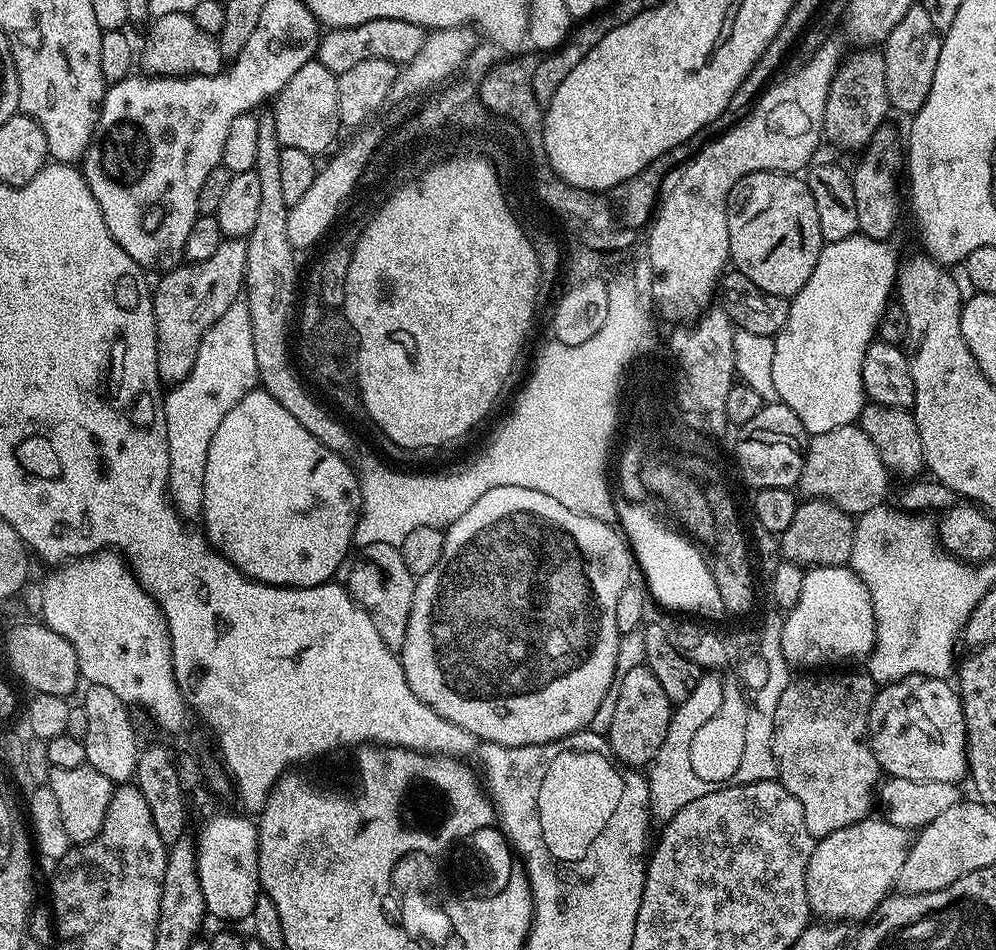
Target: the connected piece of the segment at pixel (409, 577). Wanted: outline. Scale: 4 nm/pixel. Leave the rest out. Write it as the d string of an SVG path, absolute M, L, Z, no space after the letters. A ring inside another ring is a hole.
M374 542L363 545L359 551L360 557L351 561L352 569L346 579L348 593L358 606L362 606L362 610L366 610L366 614L370 614L370 622L374 622L374 626L378 626L378 634L382 634L382 642L386 642L391 652L399 653L406 642L417 577L407 569L397 545Z

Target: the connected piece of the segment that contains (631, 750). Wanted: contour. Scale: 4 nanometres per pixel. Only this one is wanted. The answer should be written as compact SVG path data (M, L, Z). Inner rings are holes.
M647 666L630 670L630 674L619 677L611 703L614 706L614 718L610 718L606 739L613 757L621 765L637 770L651 765L658 750L662 750L662 742L666 742L666 730L670 730L674 711L674 703L662 690L658 678Z

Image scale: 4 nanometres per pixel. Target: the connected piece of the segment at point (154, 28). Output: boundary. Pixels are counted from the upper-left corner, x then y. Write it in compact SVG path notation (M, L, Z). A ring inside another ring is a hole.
M179 12L157 16L147 25L148 37L144 40L144 49L139 49L138 64L150 76L213 76L222 71L226 58L220 53L220 41L206 34L194 22L191 14ZM152 24L152 25L151 25Z

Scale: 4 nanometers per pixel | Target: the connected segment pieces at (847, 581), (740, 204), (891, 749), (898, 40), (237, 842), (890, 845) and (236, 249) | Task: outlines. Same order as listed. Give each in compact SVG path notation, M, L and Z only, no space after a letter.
M826 566L825 568L808 568L802 582L802 594L798 594L798 606L787 609L780 629L782 630L782 654L793 669L824 670L827 664L840 666L843 660L860 660L871 656L876 644L876 619L874 606L870 602L870 590L858 578L851 567Z
M751 172L739 180L728 195L728 229L728 255L735 271L746 274L754 286L785 298L795 296L802 286L806 286L825 245L822 230L818 230L818 206L814 206L814 194L810 194L807 183L799 175L790 172Z
M932 674L907 676L904 680L883 685L877 691L868 715L868 735L874 758L878 758L881 769L889 777L955 784L969 775L968 727L964 721L964 707L959 691L948 683L947 679Z
M919 2L910 10L906 10L902 22L890 30L884 39L882 55L884 58L884 77L886 78L886 94L888 103L893 109L907 114L915 114L926 102L930 94L930 86L934 82L934 70L938 70L938 54L942 36L932 22L930 14Z
M216 812L201 824L194 842L196 869L204 906L211 917L232 922L251 917L254 903L262 894L258 874L258 832L253 821L232 812Z
M865 818L850 826L842 826L842 830L834 830L834 834L819 837L815 841L806 866L806 894L813 917L824 922L867 921L884 897L897 887L902 862L906 862L906 854L912 849L913 837L907 828L894 826L883 818L872 819Z
M225 238L218 246L218 250L206 262L197 264L181 263L171 272L163 273L156 284L156 293L150 296L154 318L156 319L156 345L158 346L158 374L165 385L171 386L180 383L190 374L194 366L196 352L200 349L202 338L234 301L241 299L244 287L244 267L246 266L247 239Z

